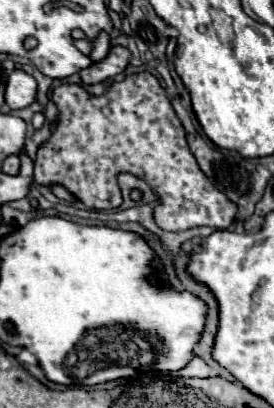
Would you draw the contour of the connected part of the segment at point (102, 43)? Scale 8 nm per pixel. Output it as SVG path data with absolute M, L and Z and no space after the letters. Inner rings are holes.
M101 32L101 34L97 36L97 40L93 42L93 52L91 52L91 60L93 60L93 62L99 62L99 60L103 60L103 58L107 56L109 48L111 48L111 44L109 44L109 34Z

